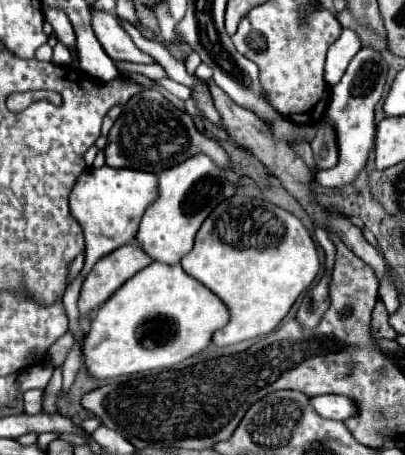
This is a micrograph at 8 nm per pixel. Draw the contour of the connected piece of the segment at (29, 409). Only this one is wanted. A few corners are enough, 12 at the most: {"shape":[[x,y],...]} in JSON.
{"shape":[[43,391],[23,394],[24,412],[36,415],[43,410]]}

